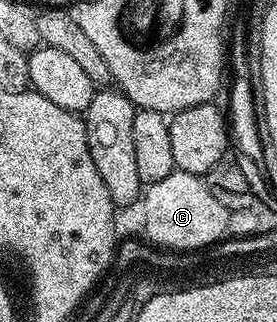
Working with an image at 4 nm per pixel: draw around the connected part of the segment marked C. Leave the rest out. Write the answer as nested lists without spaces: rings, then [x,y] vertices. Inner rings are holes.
[[[175,169],[163,177],[163,181],[155,181],[144,188],[140,207],[145,214],[144,238],[155,248],[178,253],[198,252],[225,239],[229,210],[214,196],[202,176]]]

